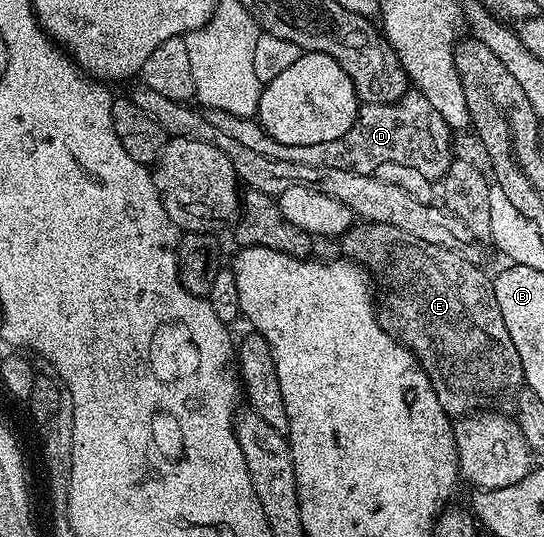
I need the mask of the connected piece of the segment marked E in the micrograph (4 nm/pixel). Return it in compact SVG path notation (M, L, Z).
M374 222L364 229L368 230L353 228L343 235L343 253L388 285L384 294L384 310L382 306L378 314L382 328L418 360L444 411L449 416L467 416L491 407L488 406L491 402L506 397L508 393L519 391L524 386L522 360L518 360L514 340L510 340L502 312L498 312L492 278L484 275L476 267L477 263L465 258L460 251L426 244L426 240L409 240L396 226Z

